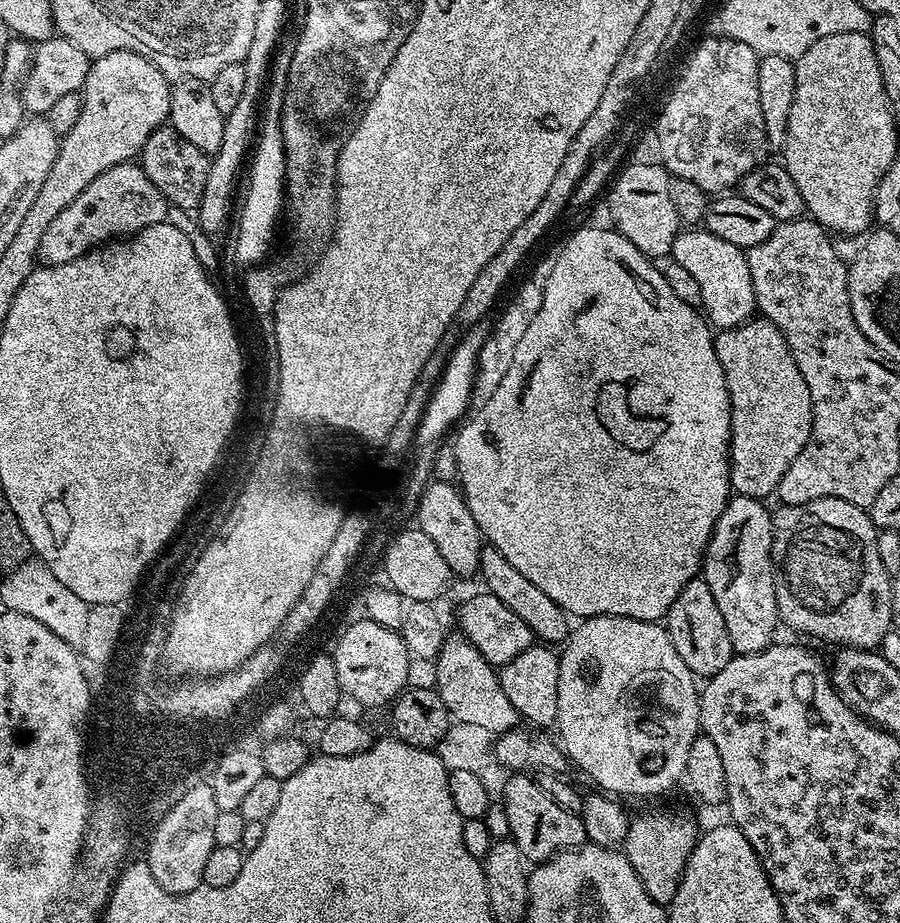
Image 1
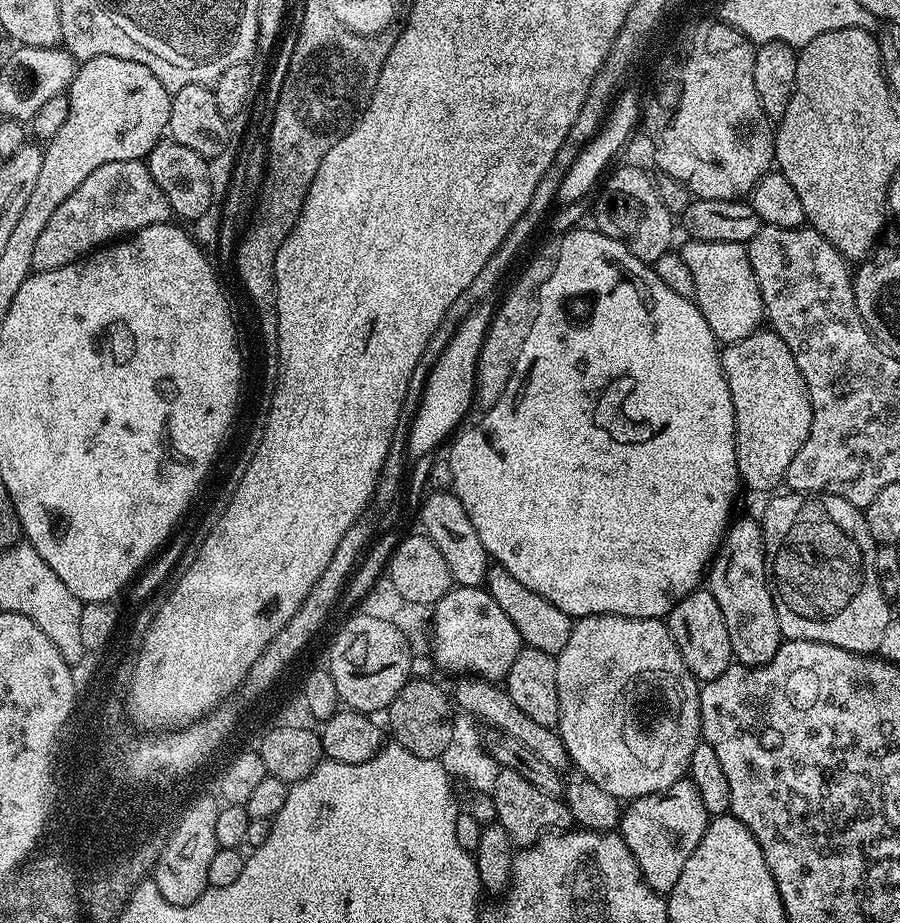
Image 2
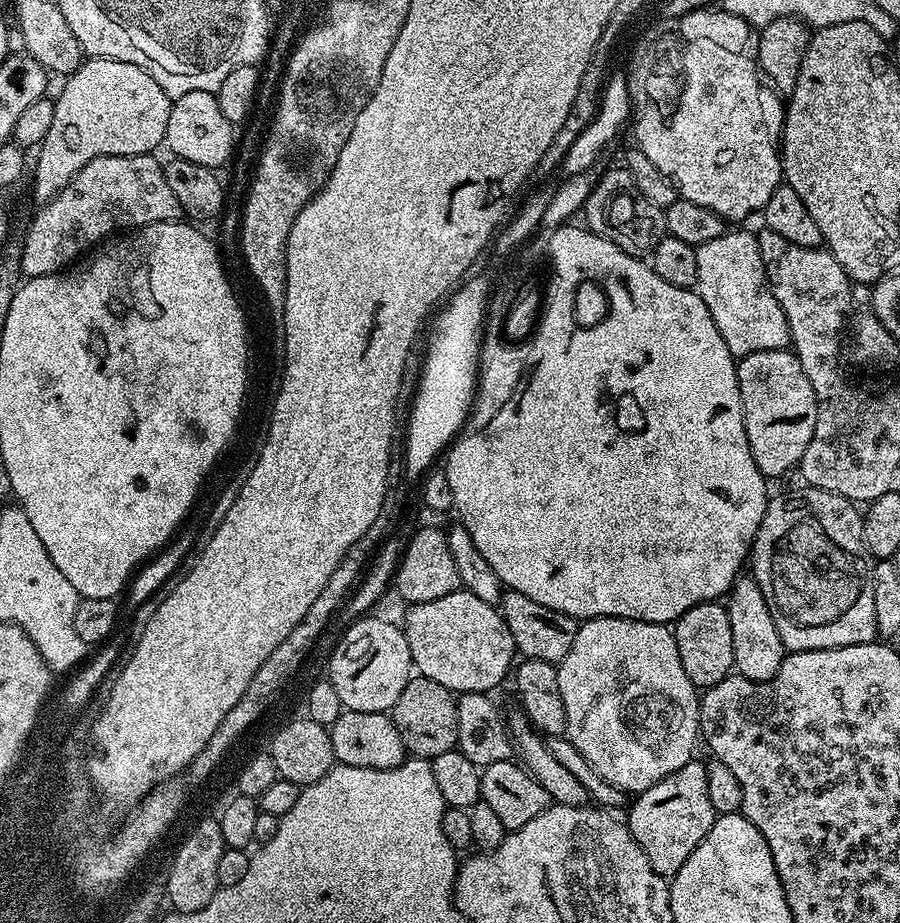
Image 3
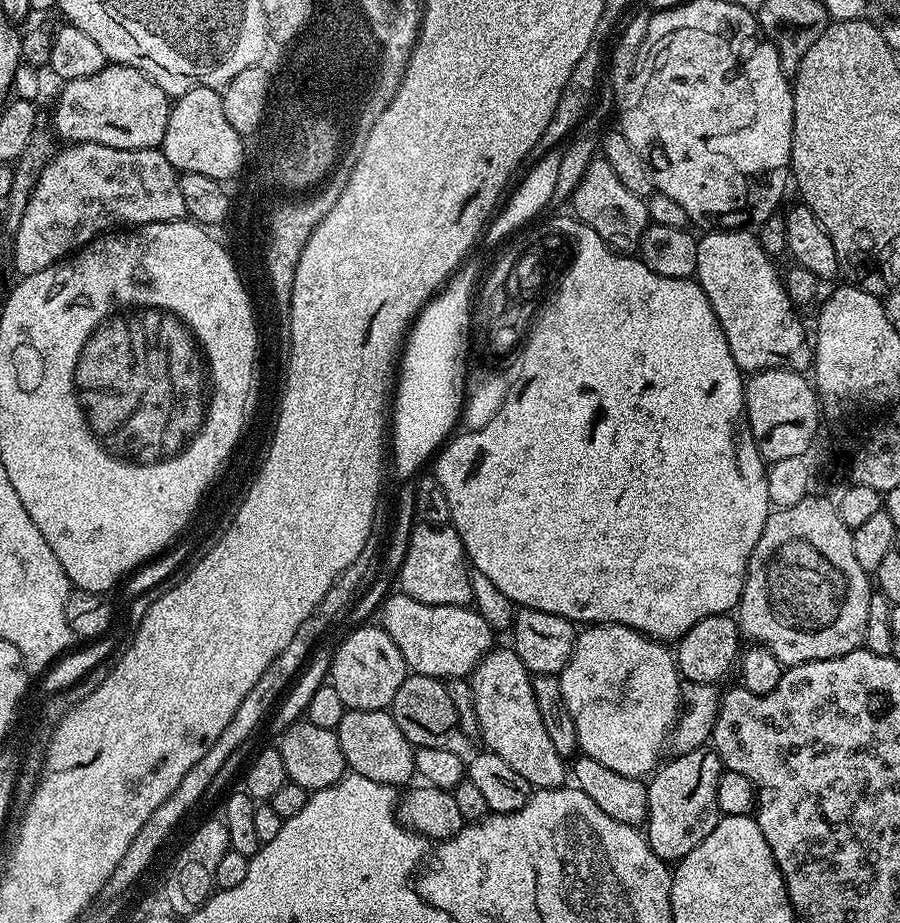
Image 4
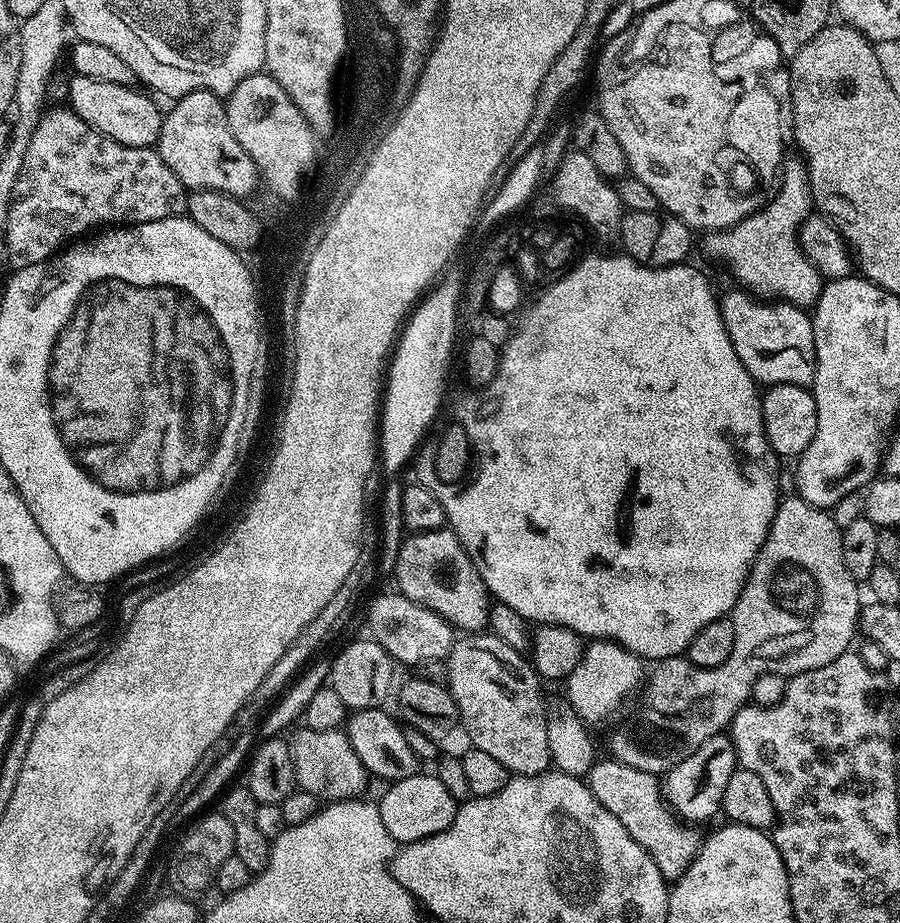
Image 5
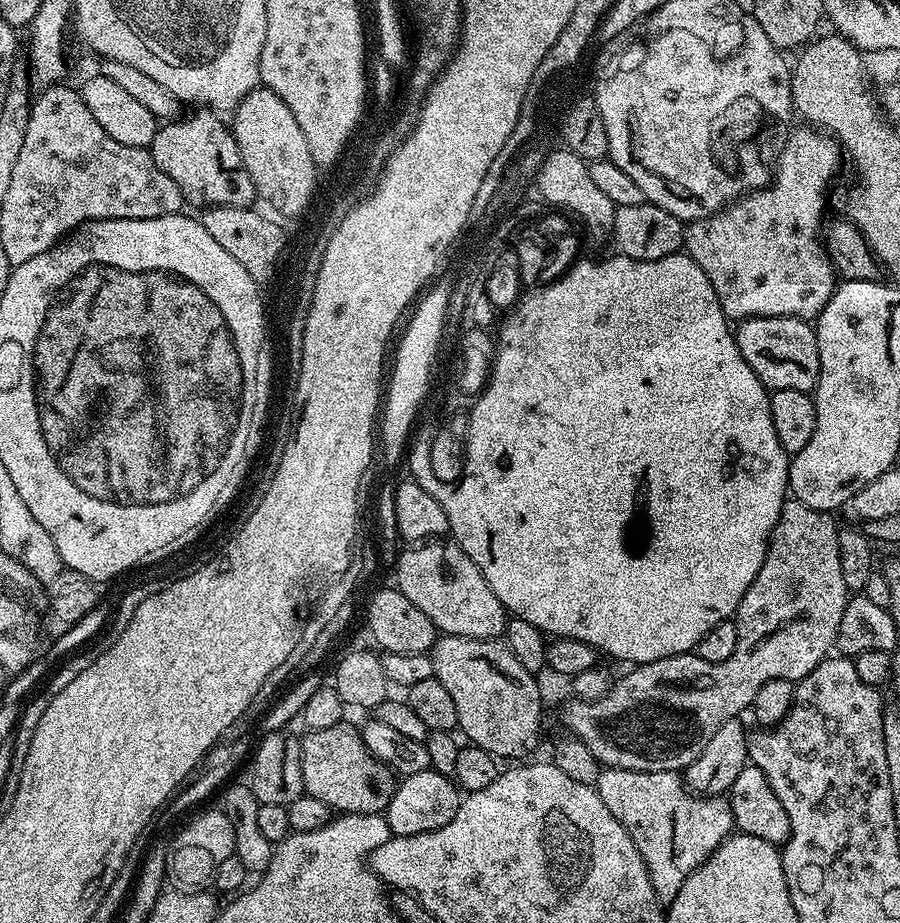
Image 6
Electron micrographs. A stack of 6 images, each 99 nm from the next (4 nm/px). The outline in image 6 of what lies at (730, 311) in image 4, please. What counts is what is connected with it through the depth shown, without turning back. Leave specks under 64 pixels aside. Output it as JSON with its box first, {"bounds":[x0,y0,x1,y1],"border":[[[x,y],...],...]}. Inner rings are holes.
{"bounds":[734,316,820,393],"border":[[[752,316],[749,320],[741,320],[735,325],[734,335],[742,358],[746,358],[746,366],[750,366],[754,374],[758,374],[765,388],[806,393],[811,393],[815,389],[820,377],[820,359],[816,329],[809,321],[799,320],[793,316]]]}

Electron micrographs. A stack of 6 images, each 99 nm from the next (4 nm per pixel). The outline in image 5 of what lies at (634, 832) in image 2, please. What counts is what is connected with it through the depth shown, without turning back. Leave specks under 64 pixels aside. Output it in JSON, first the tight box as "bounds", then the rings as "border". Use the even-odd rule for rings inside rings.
{"bounds":[662,734,736,821],"border":[[[721,734],[702,742],[690,758],[678,762],[663,777],[662,795],[667,807],[681,821],[684,820],[708,820],[712,815],[720,812],[722,794],[726,790],[726,782],[730,782],[730,774],[736,772],[736,751],[732,745],[731,735]]]}

